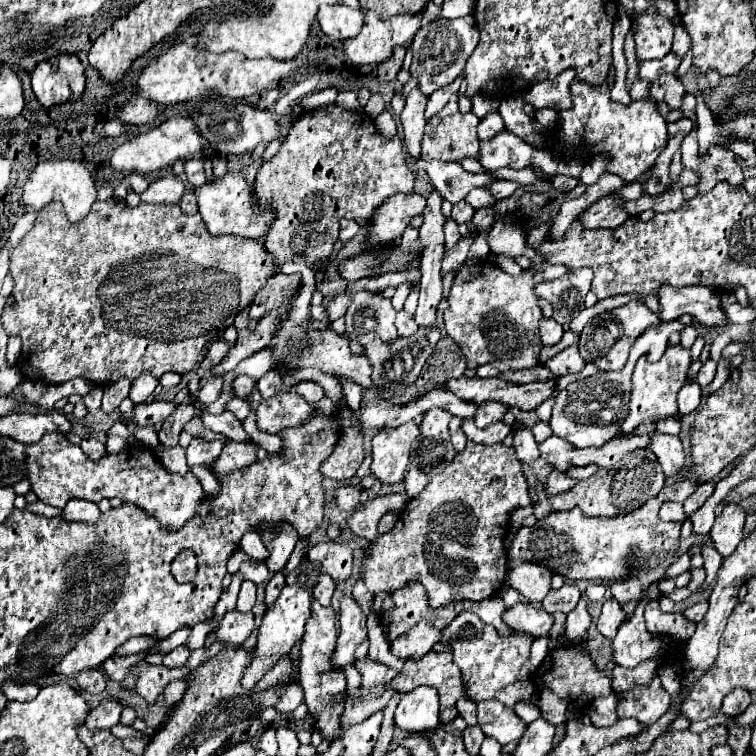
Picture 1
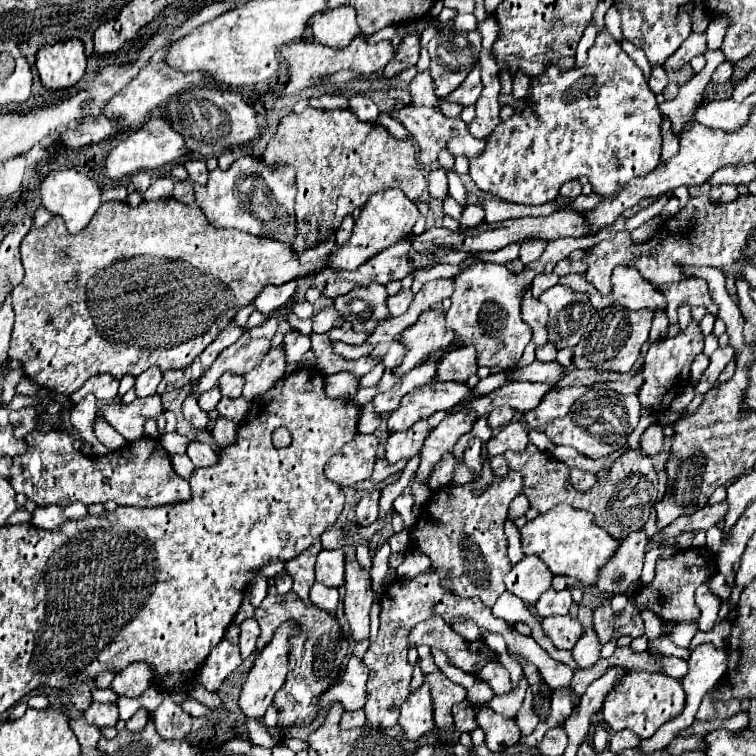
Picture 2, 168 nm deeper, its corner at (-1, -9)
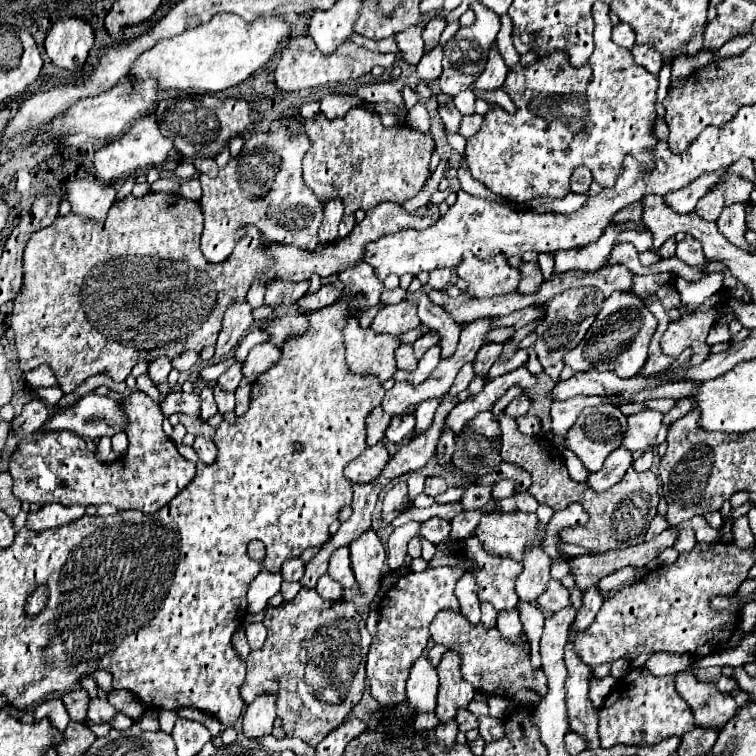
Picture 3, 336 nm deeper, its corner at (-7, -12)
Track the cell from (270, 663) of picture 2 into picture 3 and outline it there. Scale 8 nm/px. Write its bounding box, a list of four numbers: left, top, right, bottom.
[243,694,277,740]

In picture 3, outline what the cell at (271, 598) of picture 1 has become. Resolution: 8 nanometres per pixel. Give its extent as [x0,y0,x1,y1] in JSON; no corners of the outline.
[281,558,305,582]

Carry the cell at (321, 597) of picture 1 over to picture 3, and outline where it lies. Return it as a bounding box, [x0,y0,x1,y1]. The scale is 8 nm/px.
[315,574,343,600]

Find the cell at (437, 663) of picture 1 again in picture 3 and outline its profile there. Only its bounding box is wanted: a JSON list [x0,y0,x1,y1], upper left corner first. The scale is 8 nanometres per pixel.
[435,649,475,722]

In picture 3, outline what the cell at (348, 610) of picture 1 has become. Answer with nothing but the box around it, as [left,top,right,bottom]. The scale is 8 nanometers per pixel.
[349,530,385,602]

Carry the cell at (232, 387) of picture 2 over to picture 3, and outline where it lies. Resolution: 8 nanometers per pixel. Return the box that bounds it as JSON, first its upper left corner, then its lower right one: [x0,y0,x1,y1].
[217,362,243,392]

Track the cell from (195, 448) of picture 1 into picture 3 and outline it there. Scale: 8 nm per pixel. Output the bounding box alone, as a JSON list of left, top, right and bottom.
[193,438,217,464]

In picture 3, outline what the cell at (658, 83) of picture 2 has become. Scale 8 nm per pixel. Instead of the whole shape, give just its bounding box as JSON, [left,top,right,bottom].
[631,44,663,76]

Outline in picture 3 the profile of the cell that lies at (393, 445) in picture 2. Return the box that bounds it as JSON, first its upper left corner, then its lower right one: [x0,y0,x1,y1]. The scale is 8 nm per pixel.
[415,400,441,434]

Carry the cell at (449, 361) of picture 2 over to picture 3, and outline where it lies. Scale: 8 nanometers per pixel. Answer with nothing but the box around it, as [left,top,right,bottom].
[473,342,501,374]

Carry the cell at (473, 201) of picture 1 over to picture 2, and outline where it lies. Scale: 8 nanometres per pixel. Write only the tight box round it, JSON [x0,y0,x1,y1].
[447,171,466,208]

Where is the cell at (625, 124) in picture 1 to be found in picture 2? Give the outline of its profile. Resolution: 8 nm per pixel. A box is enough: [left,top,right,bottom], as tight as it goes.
[469,29,661,205]

